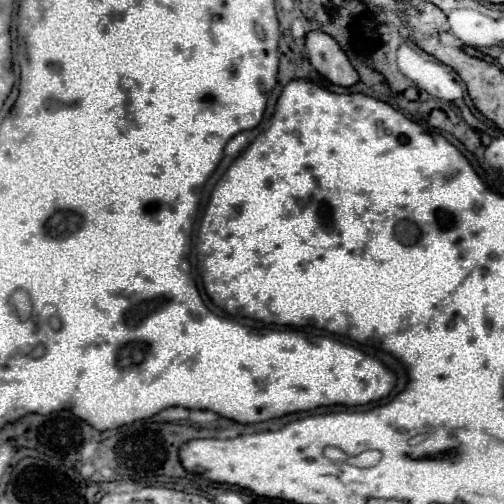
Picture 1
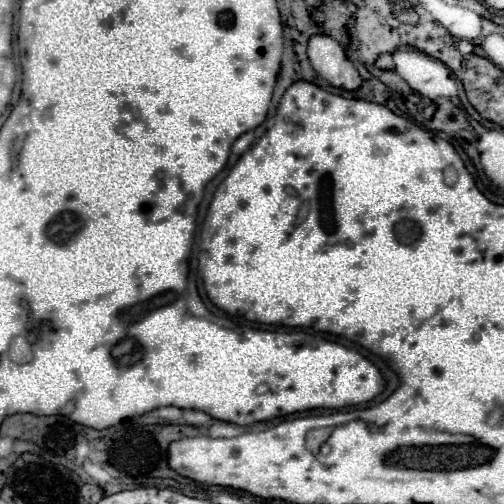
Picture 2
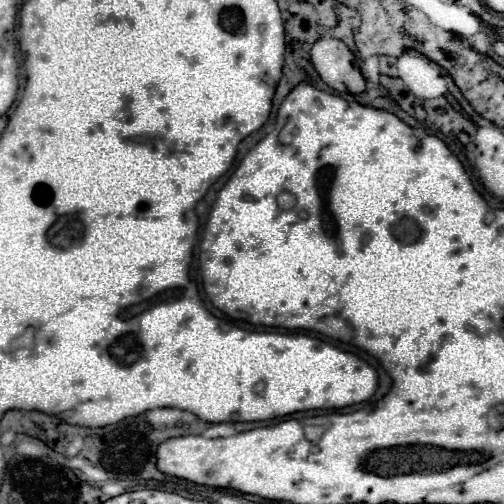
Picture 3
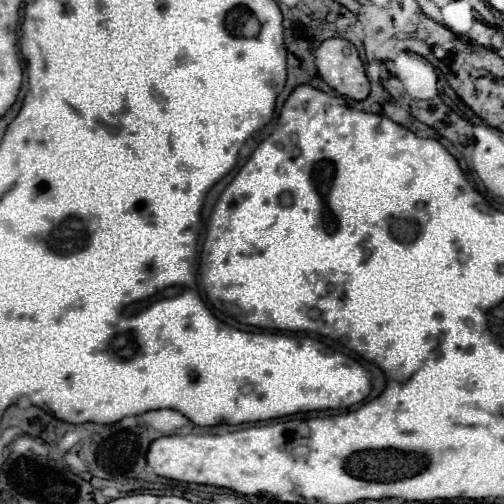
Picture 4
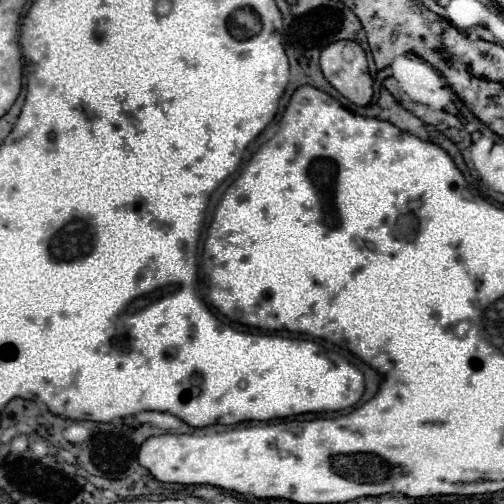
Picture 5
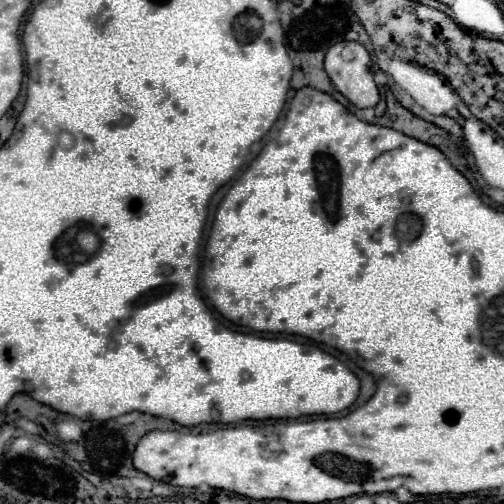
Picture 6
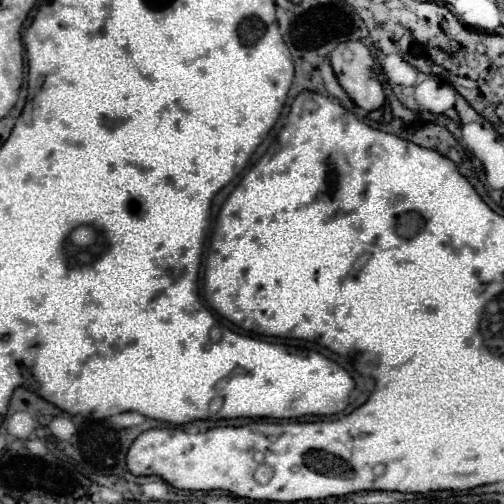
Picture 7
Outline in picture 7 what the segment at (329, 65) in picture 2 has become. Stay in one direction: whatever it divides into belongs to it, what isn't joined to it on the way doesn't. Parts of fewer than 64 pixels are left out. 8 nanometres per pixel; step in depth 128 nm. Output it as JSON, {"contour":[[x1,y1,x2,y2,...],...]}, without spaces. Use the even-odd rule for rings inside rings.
{"contour":[[362,42,338,44,330,54,330,64,356,106,372,112,384,104,382,84,372,70,374,60]]}

